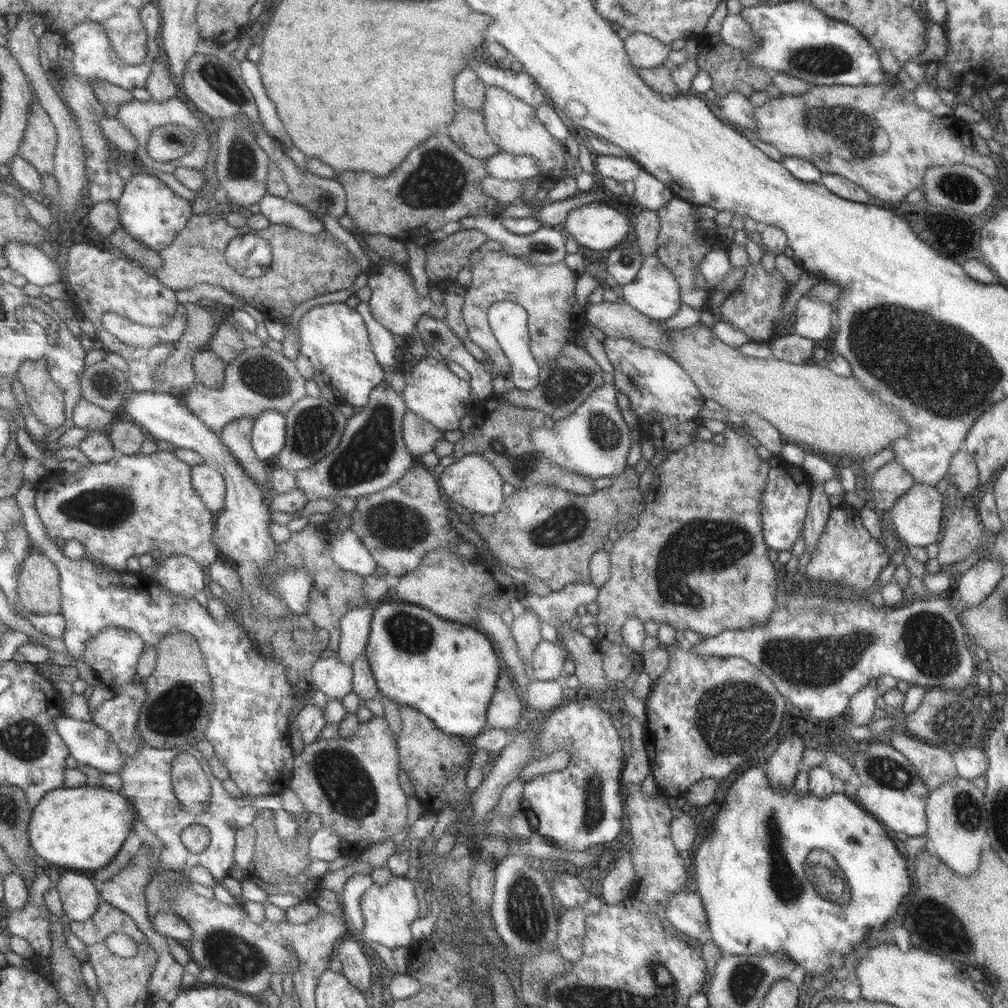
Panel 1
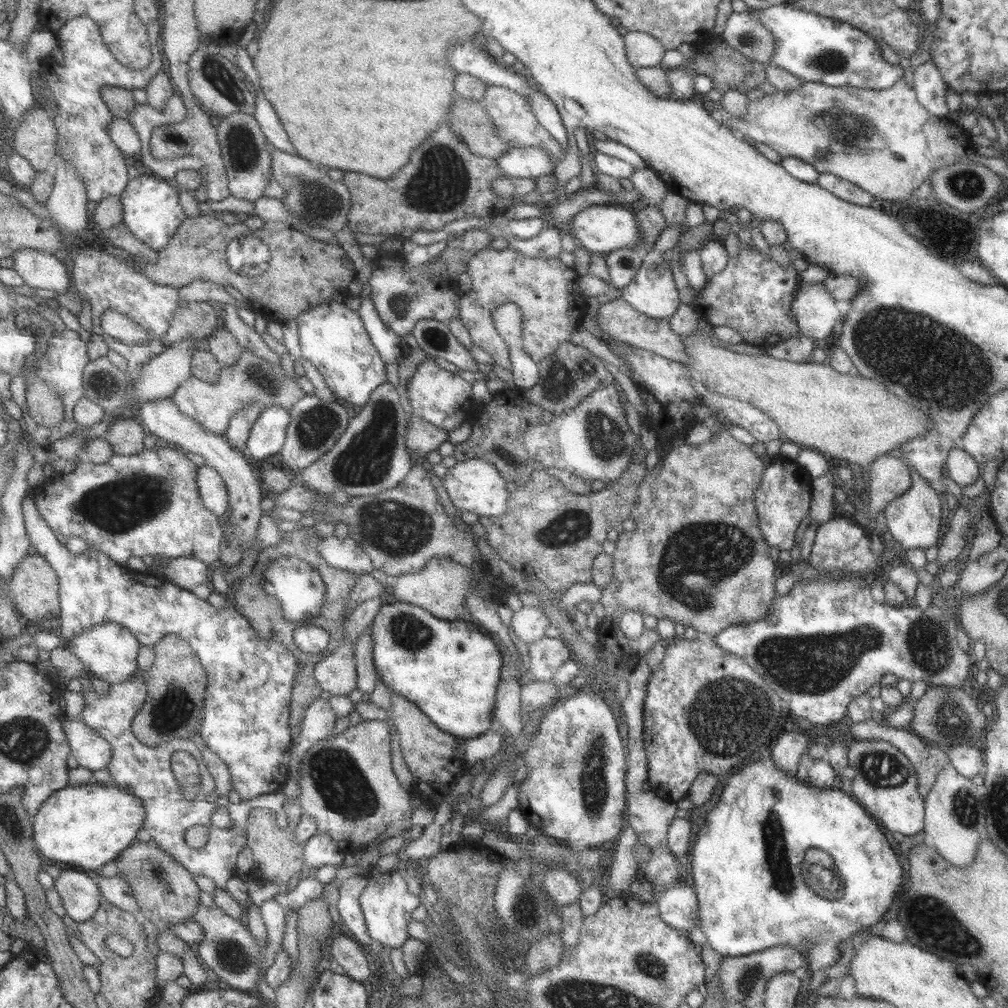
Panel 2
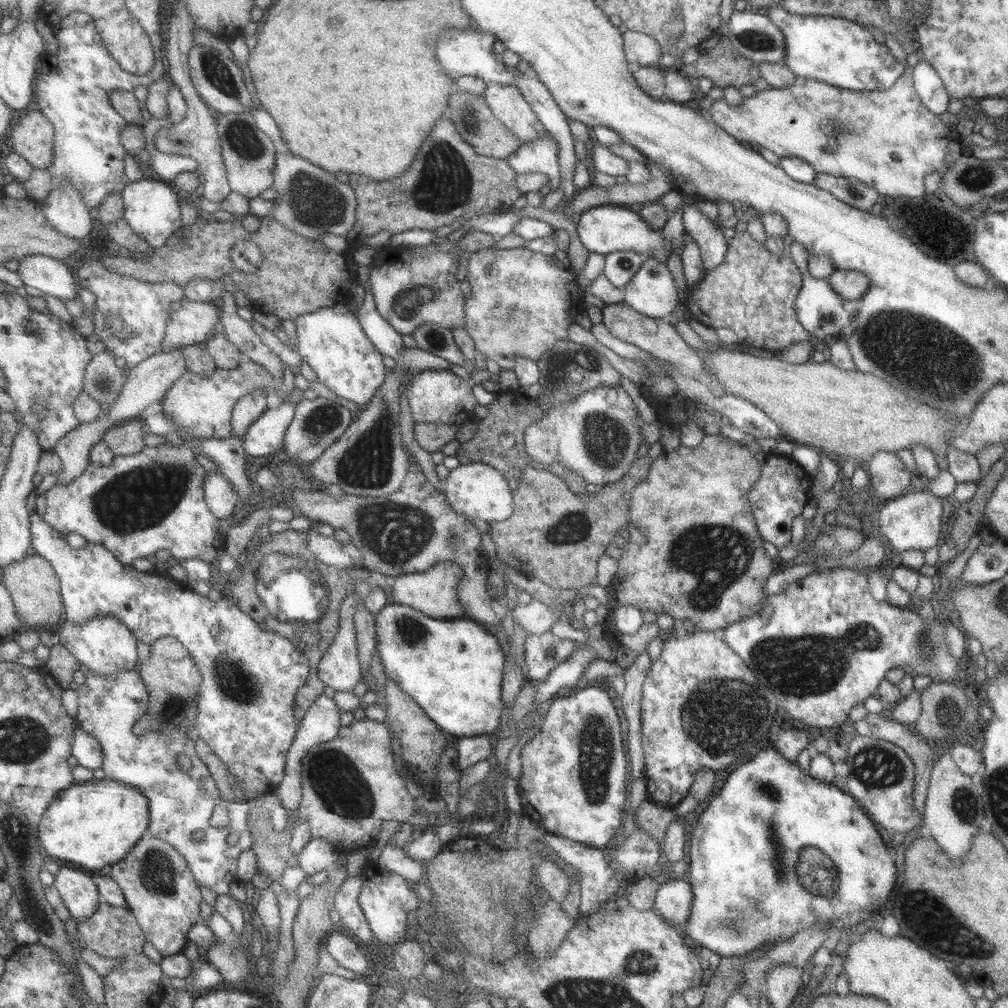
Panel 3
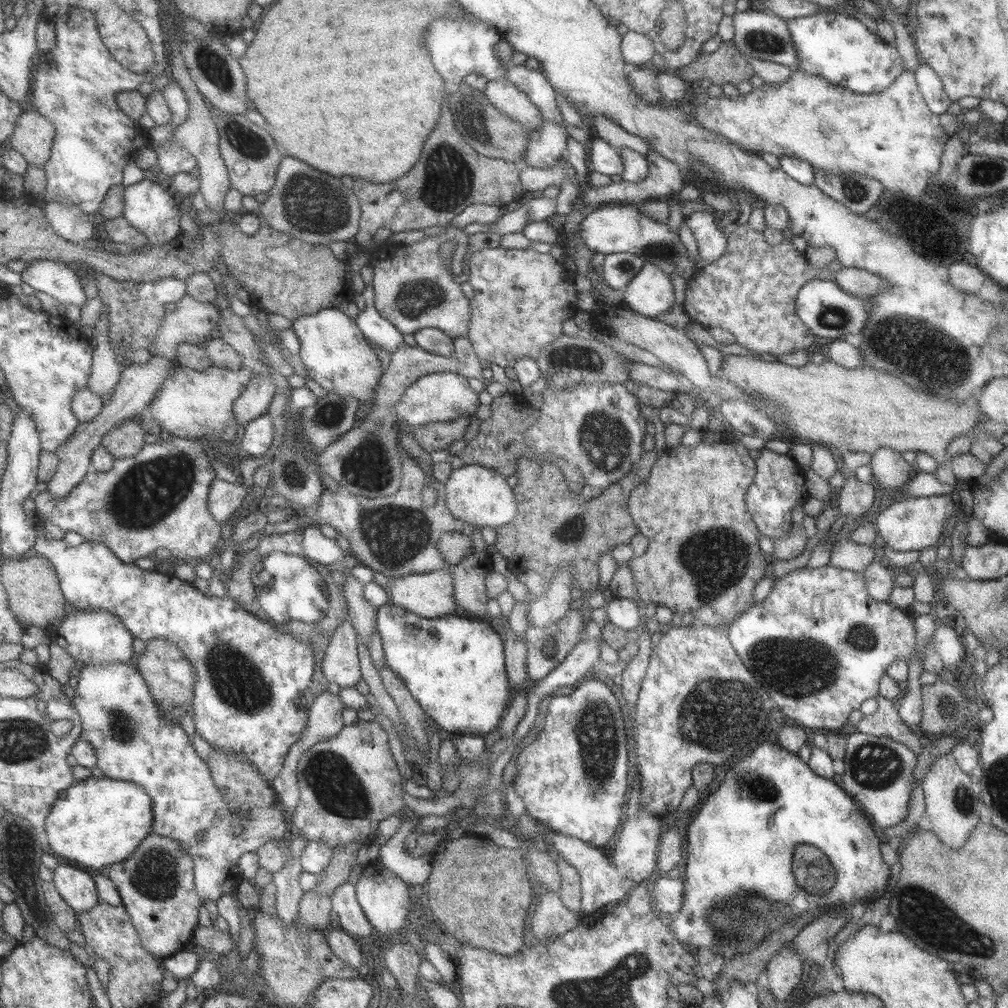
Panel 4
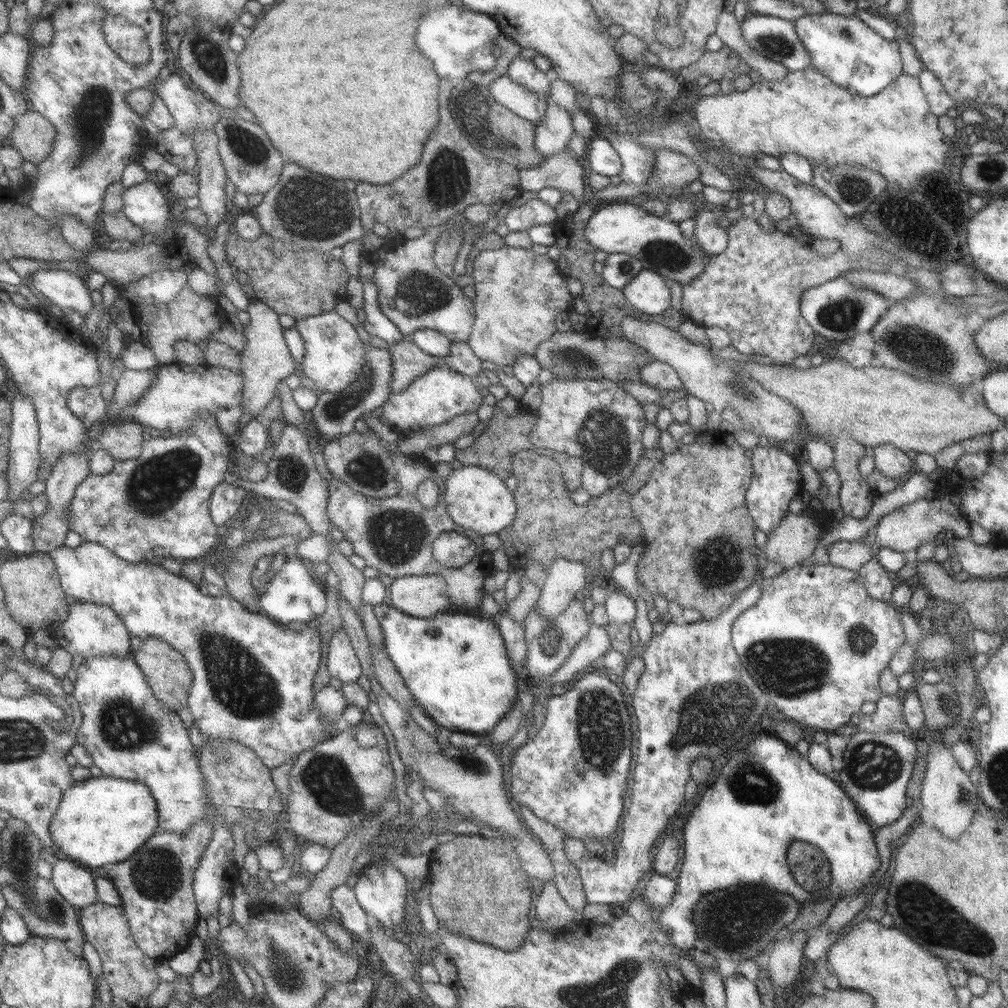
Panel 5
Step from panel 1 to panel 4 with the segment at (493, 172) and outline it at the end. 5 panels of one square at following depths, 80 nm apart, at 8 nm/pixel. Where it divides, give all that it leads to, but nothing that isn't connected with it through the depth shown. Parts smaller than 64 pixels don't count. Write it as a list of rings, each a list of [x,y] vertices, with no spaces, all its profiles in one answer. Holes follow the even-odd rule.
[[[545,120],[544,125],[532,132],[530,144],[526,147],[526,160],[521,166],[547,168],[565,155],[567,133],[552,120]]]

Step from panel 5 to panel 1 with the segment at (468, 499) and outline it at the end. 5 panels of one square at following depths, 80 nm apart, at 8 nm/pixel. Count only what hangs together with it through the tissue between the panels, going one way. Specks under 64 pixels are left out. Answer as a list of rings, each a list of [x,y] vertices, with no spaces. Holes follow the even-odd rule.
[[[469,454],[459,461],[455,460],[454,463],[444,468],[439,477],[439,483],[448,498],[472,513],[497,514],[504,509],[503,484],[505,481],[495,466],[482,455]]]

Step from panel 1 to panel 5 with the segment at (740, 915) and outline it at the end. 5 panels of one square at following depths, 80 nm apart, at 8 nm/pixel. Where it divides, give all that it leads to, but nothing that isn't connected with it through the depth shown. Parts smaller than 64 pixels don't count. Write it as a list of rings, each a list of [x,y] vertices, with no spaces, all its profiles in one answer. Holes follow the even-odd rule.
[[[759,734],[755,738],[755,742],[751,742],[747,748],[743,748],[741,752],[733,754],[729,758],[729,762],[723,766],[721,774],[717,777],[717,780],[710,780],[709,785],[703,795],[697,802],[697,805],[686,814],[686,822],[683,827],[683,863],[681,864],[680,871],[676,879],[676,889],[673,895],[671,904],[661,909],[654,910],[654,918],[658,927],[663,930],[663,934],[667,934],[669,942],[675,946],[675,948],[682,950],[685,953],[690,953],[695,945],[695,924],[693,924],[693,907],[696,902],[704,895],[716,890],[723,890],[729,888],[735,884],[754,884],[755,886],[766,886],[772,888],[777,892],[788,894],[793,897],[793,900],[800,902],[801,905],[805,905],[808,902],[813,902],[815,898],[811,894],[807,894],[803,888],[799,888],[799,884],[793,881],[791,877],[790,868],[786,859],[786,852],[789,844],[793,840],[801,840],[818,846],[824,855],[829,858],[829,864],[831,864],[831,888],[827,888],[827,896],[849,896],[852,892],[855,892],[858,888],[865,886],[870,882],[870,876],[874,876],[879,870],[880,858],[876,849],[875,840],[873,840],[873,832],[869,828],[870,824],[865,822],[863,816],[859,814],[859,810],[856,804],[849,798],[849,795],[842,789],[840,784],[834,782],[830,775],[821,774],[817,772],[810,764],[809,761],[797,753],[794,747],[788,746],[780,738],[773,738],[773,736],[767,736],[767,734]]]

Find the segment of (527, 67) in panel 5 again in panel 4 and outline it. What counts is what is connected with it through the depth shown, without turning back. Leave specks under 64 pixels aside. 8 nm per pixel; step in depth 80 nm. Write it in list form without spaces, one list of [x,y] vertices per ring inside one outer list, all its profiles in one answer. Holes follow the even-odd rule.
[[[513,65],[508,69],[508,79],[521,91],[527,92],[531,101],[542,110],[544,120],[556,122],[565,131],[570,130],[563,121],[555,104],[555,87],[542,71],[529,69],[525,65]]]

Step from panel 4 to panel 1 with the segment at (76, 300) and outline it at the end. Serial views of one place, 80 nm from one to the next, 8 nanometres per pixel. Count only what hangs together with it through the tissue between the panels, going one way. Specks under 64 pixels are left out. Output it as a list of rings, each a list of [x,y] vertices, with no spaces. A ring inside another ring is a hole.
[[[9,242],[2,256],[8,261],[7,266],[26,276],[31,284],[42,287],[62,280],[57,263],[37,245]]]

